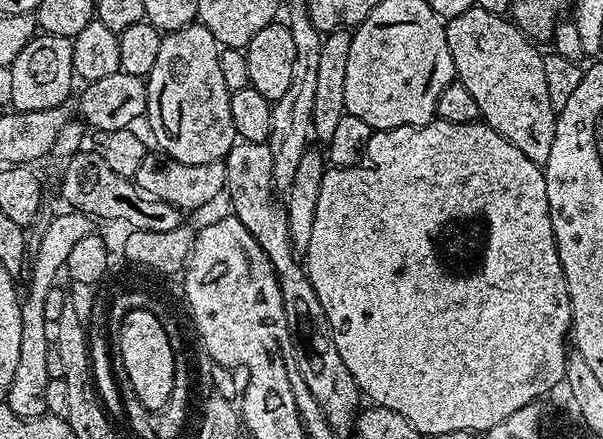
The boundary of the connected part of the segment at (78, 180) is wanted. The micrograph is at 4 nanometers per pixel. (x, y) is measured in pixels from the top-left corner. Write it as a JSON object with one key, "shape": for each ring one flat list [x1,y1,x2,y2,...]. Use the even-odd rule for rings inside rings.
{"shape":[[79,152,65,163,62,174,62,198,67,207,79,214,88,214,91,219,115,218,127,222,127,227,148,232,172,232,172,228,183,225,183,211,177,210,164,200,148,196,134,181,124,176,116,176,108,164,104,164,101,153]]}

